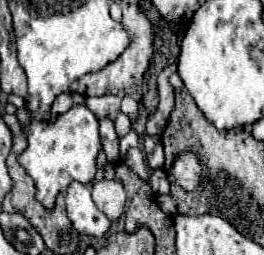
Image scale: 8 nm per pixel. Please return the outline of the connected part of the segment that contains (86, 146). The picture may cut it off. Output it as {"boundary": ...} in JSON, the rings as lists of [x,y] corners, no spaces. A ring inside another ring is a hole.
{"boundary":[[[84,104],[72,106],[52,124],[28,120],[24,124],[24,132],[28,138],[28,148],[18,156],[18,162],[36,182],[36,198],[46,210],[54,208],[56,196],[66,192],[70,182],[88,184],[94,180],[98,170],[96,158],[102,150],[102,142],[98,134],[98,118]]]}

